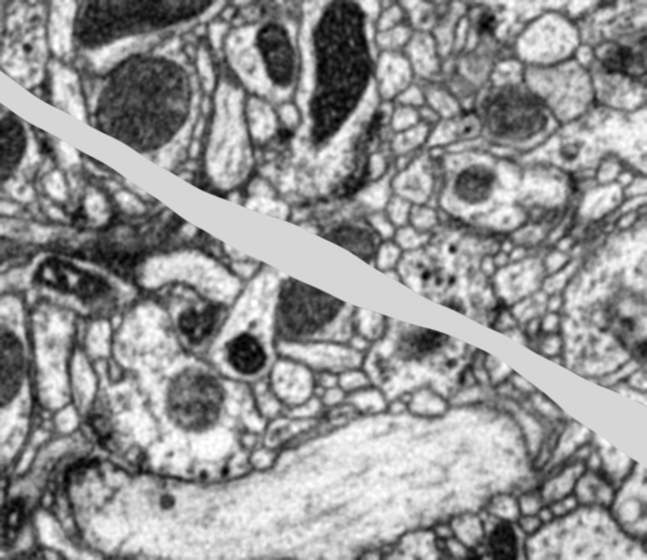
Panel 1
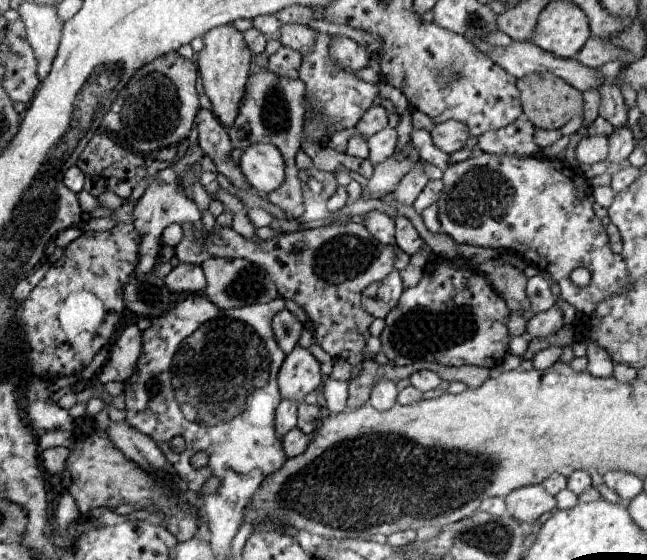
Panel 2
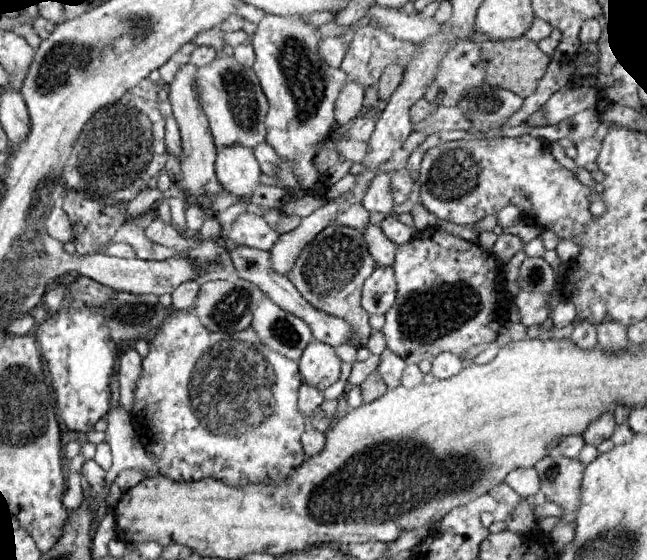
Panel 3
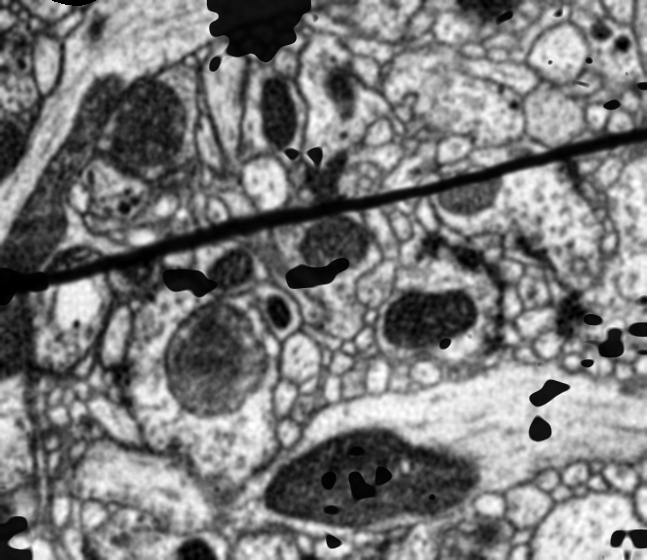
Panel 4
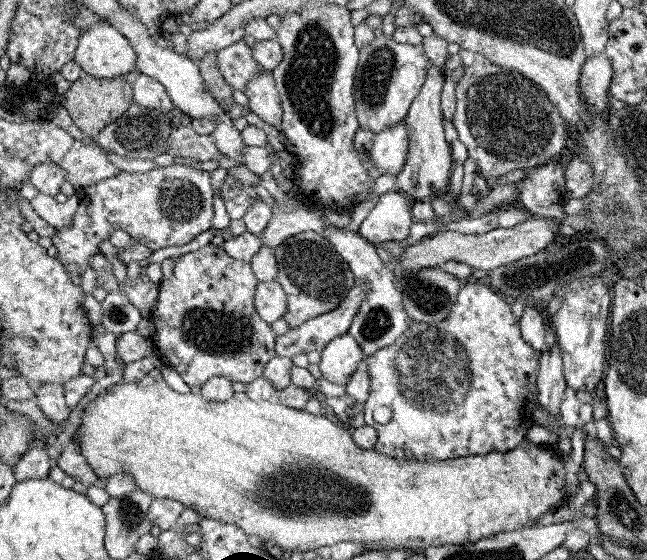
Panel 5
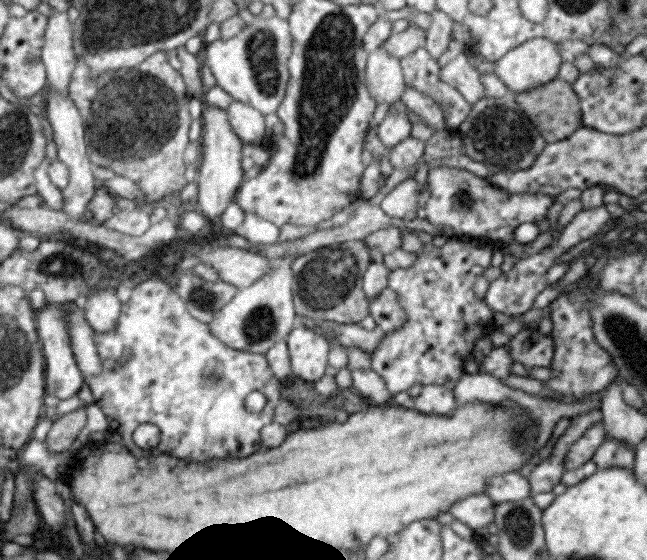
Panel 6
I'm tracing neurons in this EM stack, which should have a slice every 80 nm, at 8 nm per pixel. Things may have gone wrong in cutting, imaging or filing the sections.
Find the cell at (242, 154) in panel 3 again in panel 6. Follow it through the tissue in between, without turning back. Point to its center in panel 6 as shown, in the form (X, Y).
(247, 124)

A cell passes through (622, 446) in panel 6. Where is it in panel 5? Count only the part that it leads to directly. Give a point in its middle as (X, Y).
(34, 464)

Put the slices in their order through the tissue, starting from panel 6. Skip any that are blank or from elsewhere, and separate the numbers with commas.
6, 1, 5, 3, 4, 2

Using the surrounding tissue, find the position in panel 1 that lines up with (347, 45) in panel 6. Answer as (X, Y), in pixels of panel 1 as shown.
(355, 31)

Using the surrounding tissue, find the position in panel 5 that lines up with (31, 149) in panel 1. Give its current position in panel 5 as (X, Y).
(609, 140)

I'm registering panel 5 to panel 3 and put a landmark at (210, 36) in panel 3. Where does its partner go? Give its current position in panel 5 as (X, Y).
(393, 20)

